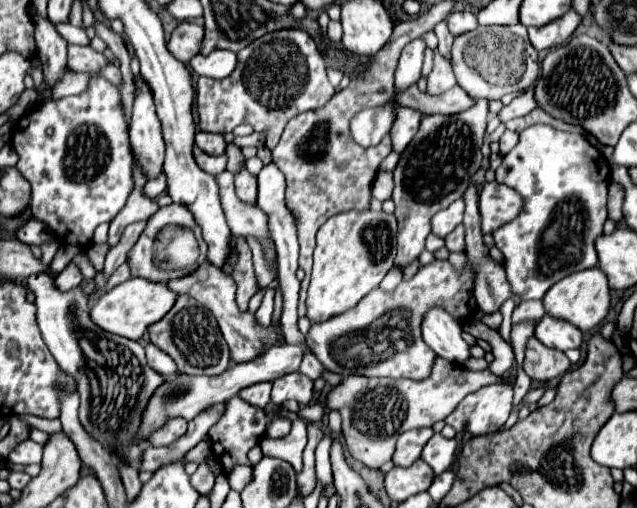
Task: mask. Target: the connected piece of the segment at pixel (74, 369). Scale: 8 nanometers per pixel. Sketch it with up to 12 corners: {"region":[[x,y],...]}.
{"region":[[29,277],[37,323],[77,381],[81,425],[129,443],[165,381],[143,345],[103,333],[87,293]]}

